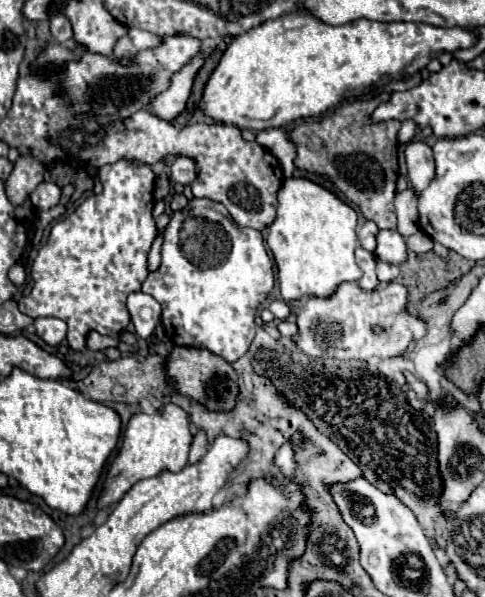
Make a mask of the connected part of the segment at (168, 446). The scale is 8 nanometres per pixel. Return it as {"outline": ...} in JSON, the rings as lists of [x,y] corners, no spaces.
{"outline":[[[166,403],[162,409],[158,409],[152,415],[146,413],[132,415],[124,431],[120,453],[108,471],[108,479],[104,483],[104,495],[98,501],[98,509],[118,503],[122,495],[140,479],[156,477],[156,473],[162,473],[164,469],[180,471],[188,463],[192,437],[194,435],[190,431],[190,415],[174,403]]]}

